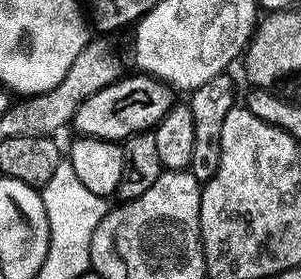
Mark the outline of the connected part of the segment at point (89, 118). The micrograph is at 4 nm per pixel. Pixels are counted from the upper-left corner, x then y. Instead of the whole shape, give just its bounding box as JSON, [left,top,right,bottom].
[73,73,177,145]

